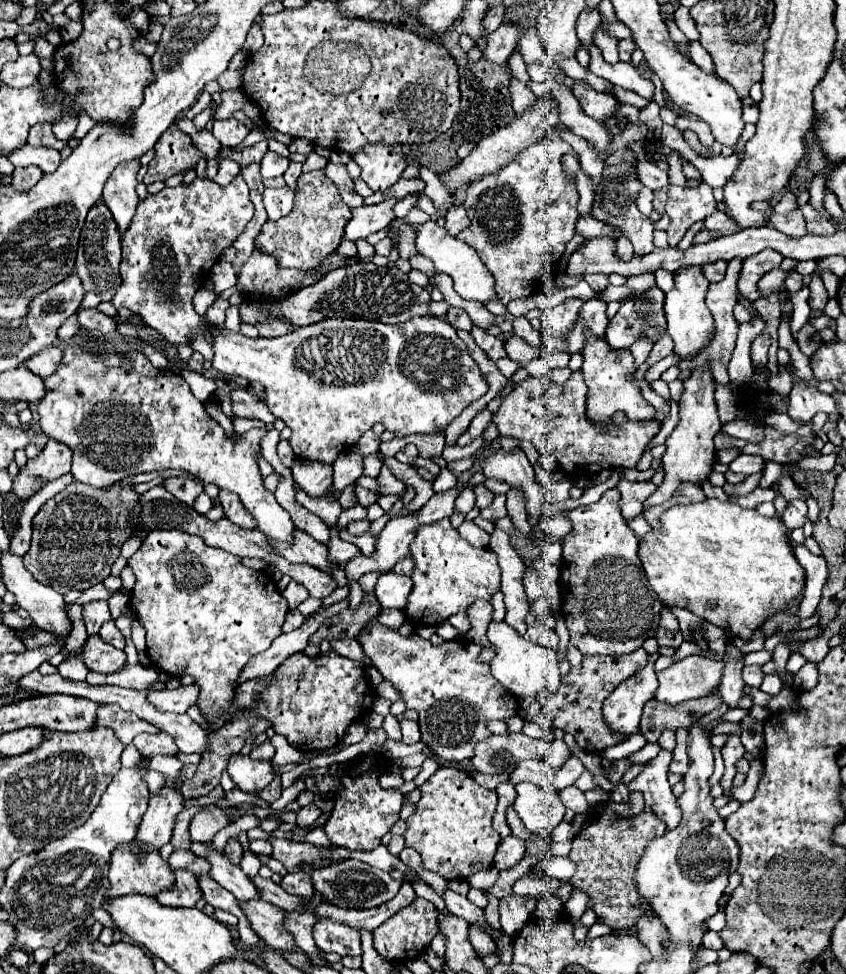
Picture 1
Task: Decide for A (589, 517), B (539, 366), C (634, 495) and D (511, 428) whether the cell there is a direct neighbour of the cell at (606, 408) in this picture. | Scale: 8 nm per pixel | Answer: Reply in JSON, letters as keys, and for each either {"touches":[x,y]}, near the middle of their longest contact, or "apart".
{"A":"apart","B":"apart","C":"apart","D":{"touches":[612,416]}}

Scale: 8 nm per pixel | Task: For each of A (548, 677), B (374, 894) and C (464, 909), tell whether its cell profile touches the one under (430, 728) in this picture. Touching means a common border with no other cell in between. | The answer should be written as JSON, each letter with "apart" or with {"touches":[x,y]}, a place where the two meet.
{"A":{"touches":[499,682]},"B":"apart","C":"apart"}

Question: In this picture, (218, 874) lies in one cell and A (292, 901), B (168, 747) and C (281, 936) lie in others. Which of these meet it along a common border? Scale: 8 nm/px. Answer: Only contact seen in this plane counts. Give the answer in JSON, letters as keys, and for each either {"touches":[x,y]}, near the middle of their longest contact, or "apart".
{"A":{"touches":[256,888]},"B":"apart","C":{"touches":[251,899]}}

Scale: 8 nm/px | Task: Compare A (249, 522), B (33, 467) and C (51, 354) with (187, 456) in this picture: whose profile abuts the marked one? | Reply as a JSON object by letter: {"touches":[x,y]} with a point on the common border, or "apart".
{"A":{"touches":[242,503]},"B":{"touches":[68,447]},"C":{"touches":[57,365]}}

